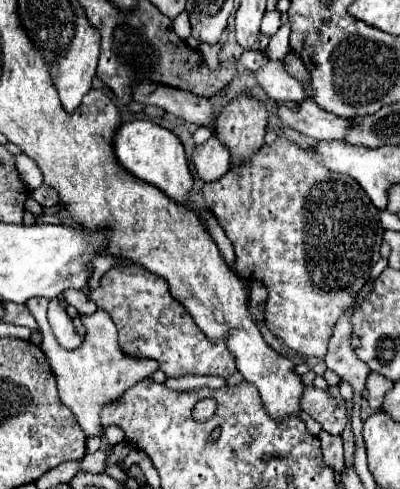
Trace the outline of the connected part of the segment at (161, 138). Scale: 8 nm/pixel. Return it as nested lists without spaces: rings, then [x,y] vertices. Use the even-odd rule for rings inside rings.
[[[134,120],[118,126],[114,134],[114,154],[122,168],[126,168],[136,178],[146,180],[148,184],[166,192],[174,202],[184,202],[192,188],[192,176],[188,170],[188,160],[180,140],[166,128],[150,122],[150,120]]]

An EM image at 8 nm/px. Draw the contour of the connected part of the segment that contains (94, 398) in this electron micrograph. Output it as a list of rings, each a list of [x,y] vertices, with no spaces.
[[[31,298],[26,303],[32,315],[37,320],[42,334],[42,344],[40,348],[44,350],[50,368],[58,380],[58,392],[60,400],[64,406],[72,410],[76,416],[80,428],[88,438],[102,434],[102,424],[100,424],[100,412],[106,404],[116,402],[128,388],[132,388],[136,382],[148,378],[152,372],[156,372],[156,362],[154,360],[132,360],[120,352],[116,332],[114,332],[114,322],[104,310],[96,310],[92,316],[82,316],[82,324],[86,328],[86,336],[80,348],[76,350],[64,350],[54,334],[47,319],[48,300],[46,298]]]

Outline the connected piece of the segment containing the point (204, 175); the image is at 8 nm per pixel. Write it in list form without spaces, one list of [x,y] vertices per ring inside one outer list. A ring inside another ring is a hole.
[[[212,136],[194,150],[194,168],[202,182],[214,182],[230,170],[228,150]]]

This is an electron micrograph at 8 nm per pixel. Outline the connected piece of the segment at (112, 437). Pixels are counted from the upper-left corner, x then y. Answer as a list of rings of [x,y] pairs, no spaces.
[[[108,426],[108,428],[104,428],[104,438],[106,438],[108,446],[116,446],[118,442],[124,440],[124,432],[116,426]]]

